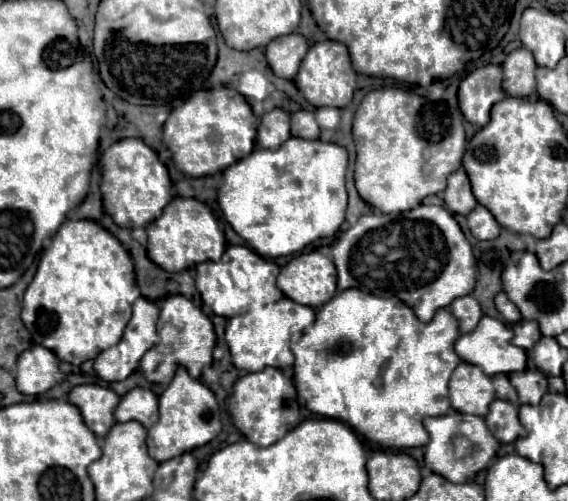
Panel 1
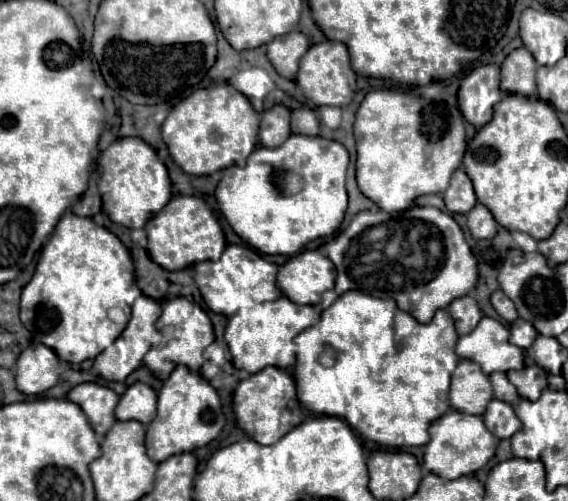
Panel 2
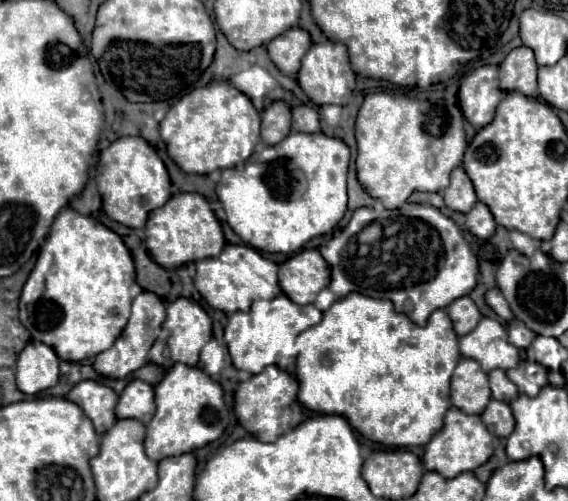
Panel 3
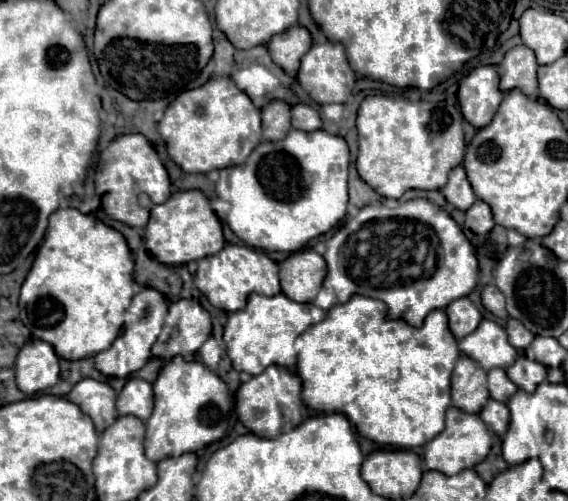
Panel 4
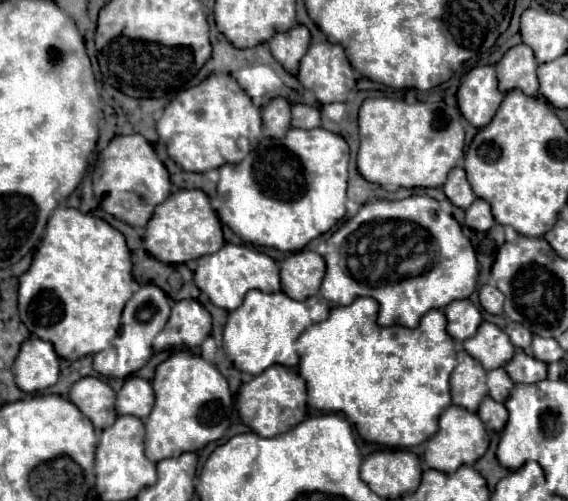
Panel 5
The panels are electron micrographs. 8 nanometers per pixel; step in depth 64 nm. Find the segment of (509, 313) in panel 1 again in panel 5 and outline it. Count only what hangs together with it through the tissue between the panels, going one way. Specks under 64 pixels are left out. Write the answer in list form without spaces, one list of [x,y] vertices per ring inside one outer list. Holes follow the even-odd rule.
[[[484,284],[480,288],[480,304],[490,314],[502,314],[504,294],[500,294],[500,290],[496,290],[494,284]]]

